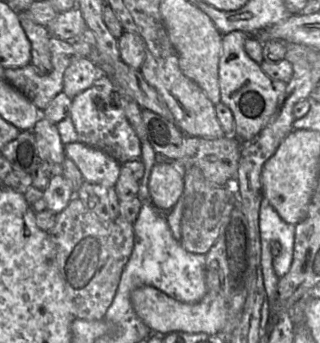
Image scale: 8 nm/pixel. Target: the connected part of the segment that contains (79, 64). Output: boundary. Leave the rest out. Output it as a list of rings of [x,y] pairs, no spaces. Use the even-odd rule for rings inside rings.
[[[81,57],[70,63],[63,74],[63,92],[71,99],[88,89],[104,73],[89,58]]]

